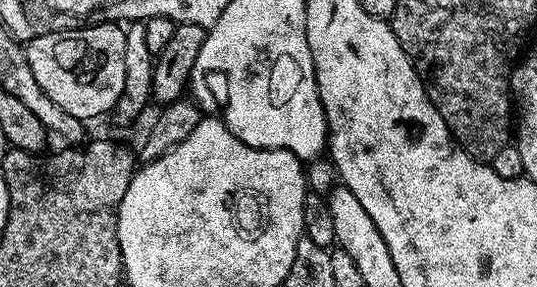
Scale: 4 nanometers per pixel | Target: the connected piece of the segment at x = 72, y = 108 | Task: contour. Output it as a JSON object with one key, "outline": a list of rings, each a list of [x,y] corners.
{"outline":[[[100,22],[90,28],[66,27],[63,32],[42,31],[24,45],[25,60],[43,86],[47,98],[67,114],[92,122],[104,112],[112,113],[125,89],[125,28],[117,22]]]}

